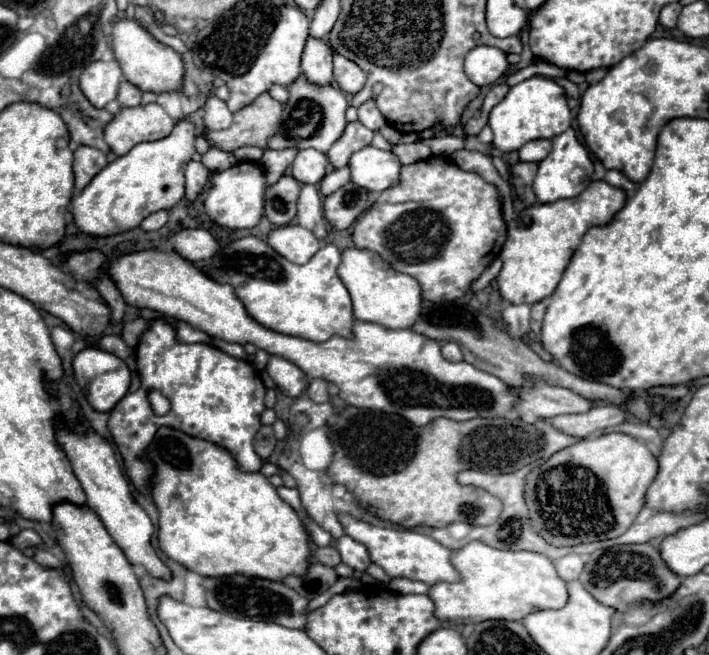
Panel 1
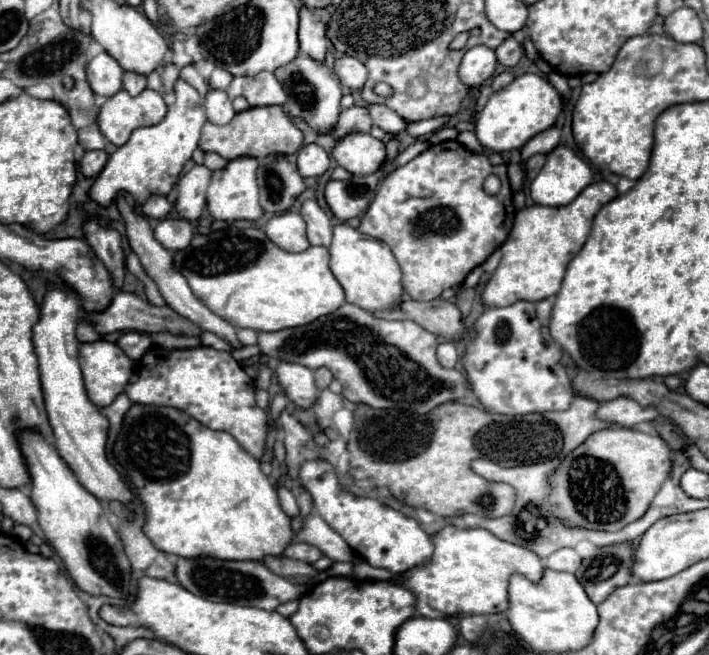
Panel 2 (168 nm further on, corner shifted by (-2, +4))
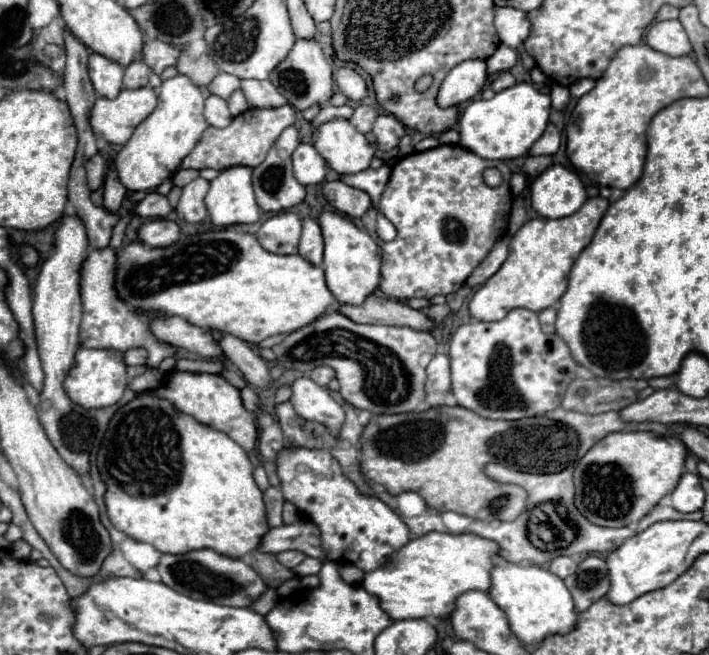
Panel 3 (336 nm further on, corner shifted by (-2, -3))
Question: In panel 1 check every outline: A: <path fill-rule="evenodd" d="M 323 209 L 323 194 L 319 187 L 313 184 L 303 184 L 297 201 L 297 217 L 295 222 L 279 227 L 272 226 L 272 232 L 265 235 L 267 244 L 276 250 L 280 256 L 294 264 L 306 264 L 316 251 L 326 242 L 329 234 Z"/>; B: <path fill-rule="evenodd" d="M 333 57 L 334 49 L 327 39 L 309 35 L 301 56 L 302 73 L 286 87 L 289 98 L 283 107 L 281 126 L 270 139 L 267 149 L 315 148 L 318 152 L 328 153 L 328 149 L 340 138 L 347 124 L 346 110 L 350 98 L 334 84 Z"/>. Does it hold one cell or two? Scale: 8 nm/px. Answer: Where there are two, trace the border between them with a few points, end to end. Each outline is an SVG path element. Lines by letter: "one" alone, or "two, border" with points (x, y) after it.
A: two, border (295, 222), (305, 227), (322, 243)
B: two, border (302, 72), (313, 83), (333, 83)

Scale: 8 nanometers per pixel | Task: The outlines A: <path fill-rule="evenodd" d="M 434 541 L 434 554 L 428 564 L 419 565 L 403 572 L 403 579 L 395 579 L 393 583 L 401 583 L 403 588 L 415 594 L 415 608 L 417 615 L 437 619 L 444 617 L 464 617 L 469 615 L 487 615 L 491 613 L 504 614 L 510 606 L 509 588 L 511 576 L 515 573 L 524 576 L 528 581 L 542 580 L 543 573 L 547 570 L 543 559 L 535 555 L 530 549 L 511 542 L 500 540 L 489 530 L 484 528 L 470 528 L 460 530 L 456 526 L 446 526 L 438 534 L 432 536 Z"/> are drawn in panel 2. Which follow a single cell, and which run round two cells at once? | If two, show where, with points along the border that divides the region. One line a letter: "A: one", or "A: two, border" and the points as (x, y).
A: one

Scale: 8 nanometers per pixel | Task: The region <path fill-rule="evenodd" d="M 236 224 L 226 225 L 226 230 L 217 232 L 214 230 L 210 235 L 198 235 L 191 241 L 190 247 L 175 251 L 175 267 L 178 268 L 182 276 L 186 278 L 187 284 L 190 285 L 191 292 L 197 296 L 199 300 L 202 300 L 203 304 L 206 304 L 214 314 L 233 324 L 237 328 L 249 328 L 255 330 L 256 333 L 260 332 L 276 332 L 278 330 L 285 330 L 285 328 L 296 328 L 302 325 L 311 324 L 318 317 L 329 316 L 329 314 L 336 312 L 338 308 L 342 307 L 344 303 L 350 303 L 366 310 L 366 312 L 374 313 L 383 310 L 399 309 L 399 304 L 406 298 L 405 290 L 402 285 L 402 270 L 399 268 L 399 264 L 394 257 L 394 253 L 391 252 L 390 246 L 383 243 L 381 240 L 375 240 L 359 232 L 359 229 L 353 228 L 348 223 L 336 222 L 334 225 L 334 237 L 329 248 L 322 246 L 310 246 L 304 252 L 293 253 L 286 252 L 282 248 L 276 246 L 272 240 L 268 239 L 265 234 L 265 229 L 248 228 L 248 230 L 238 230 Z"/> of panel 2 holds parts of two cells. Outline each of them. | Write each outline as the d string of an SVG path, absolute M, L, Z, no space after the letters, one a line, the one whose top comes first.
M336 222L330 251L330 270L346 293L346 303L354 304L366 312L399 309L406 298L402 285L402 270L390 246L359 232L348 223Z
M236 224L226 225L226 230L210 235L198 235L190 247L175 251L175 267L190 285L191 292L202 300L214 314L237 328L260 332L276 332L311 324L318 317L329 316L346 303L346 293L330 270L330 251L322 246L310 246L304 252L286 252L268 239L265 229L238 230Z

